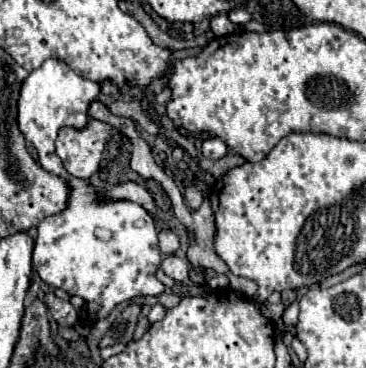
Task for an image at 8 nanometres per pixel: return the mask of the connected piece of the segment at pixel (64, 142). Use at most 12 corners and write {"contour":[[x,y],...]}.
{"contour":[[111,125],[61,127],[57,155],[65,169],[89,179],[111,139]]}

